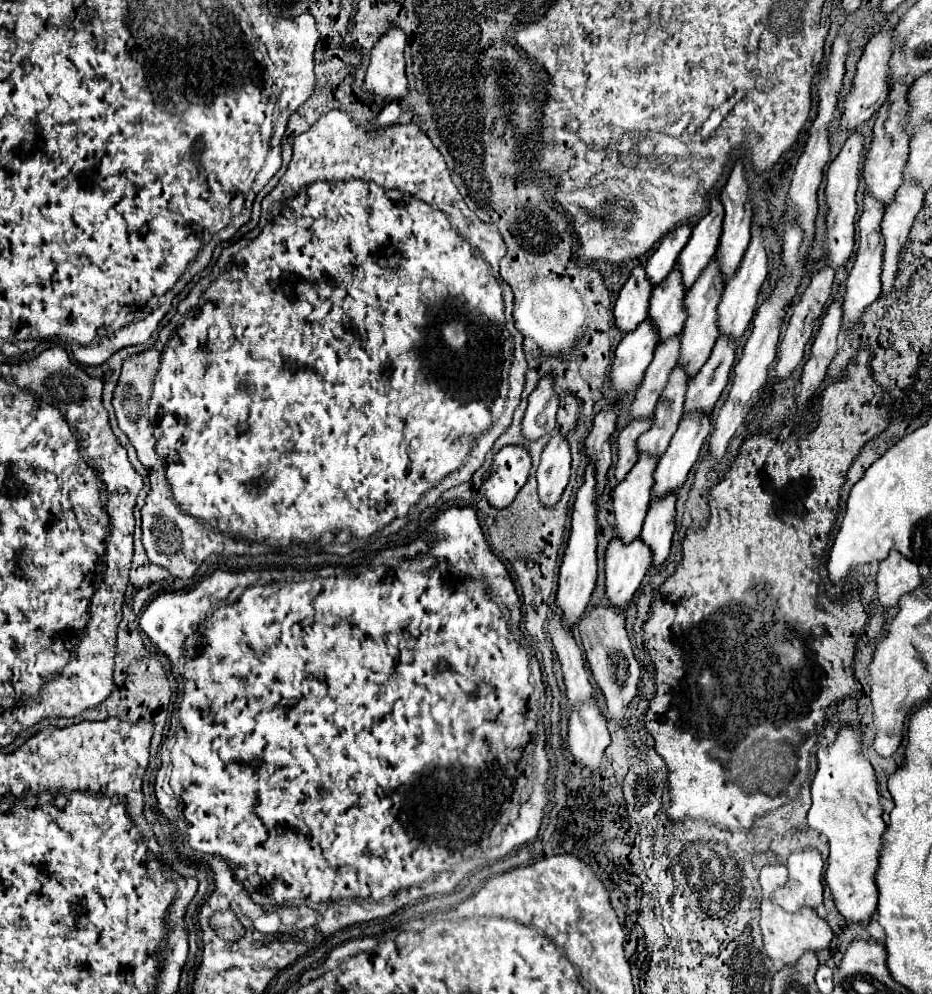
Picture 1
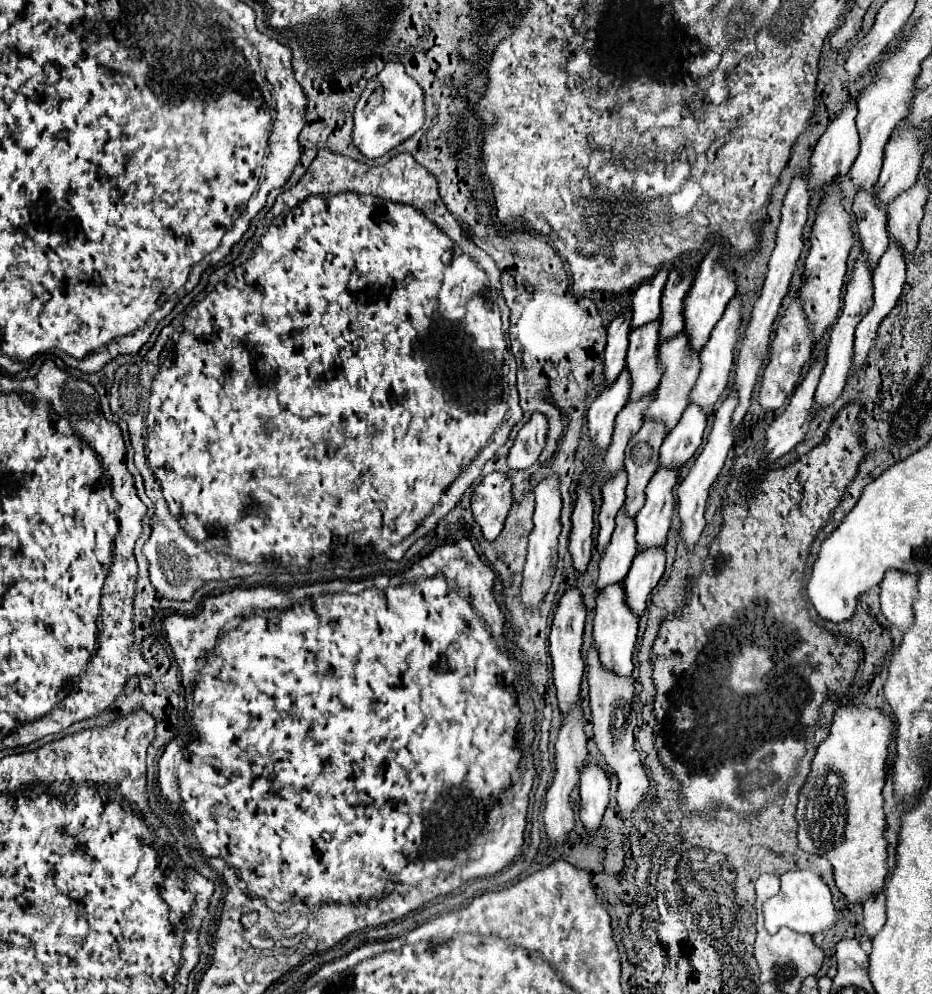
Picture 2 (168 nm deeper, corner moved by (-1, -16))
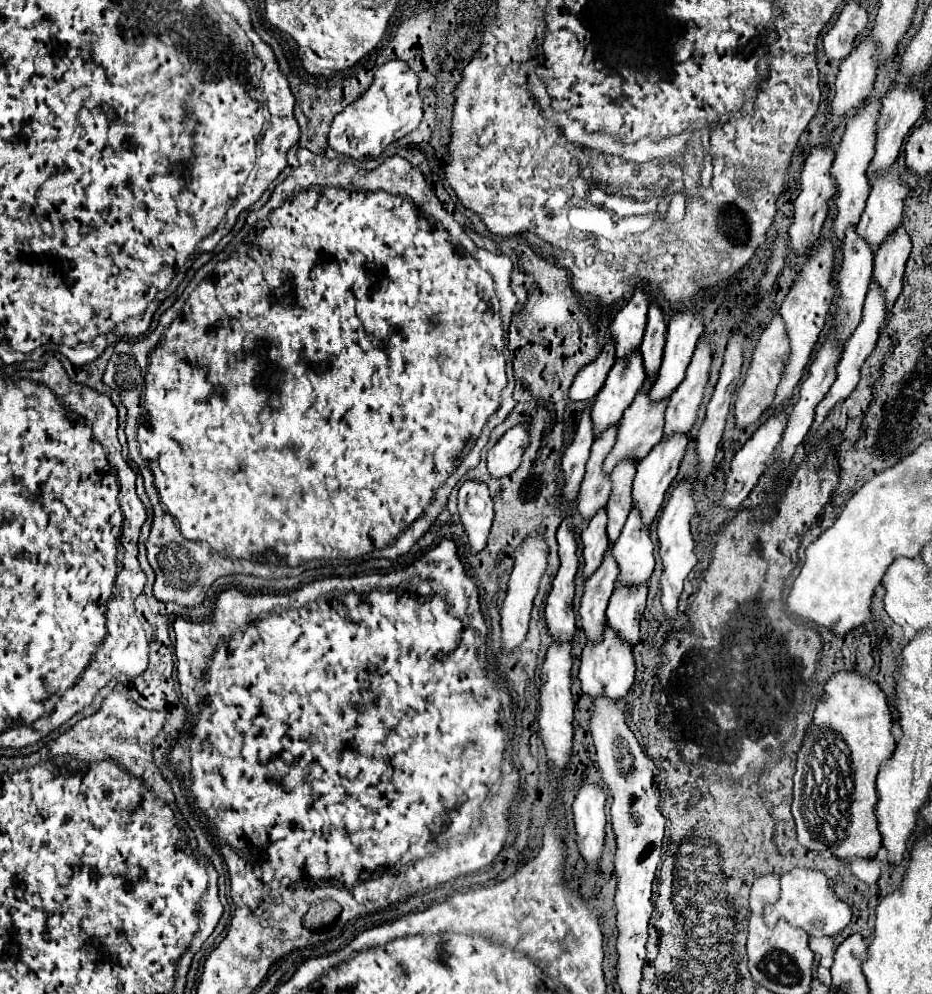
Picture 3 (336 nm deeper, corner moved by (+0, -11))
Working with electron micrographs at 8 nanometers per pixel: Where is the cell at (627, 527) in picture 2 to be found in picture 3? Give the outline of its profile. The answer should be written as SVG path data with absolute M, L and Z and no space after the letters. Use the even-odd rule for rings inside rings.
M609 541L609 549L603 557L601 567L585 581L585 593L581 599L581 625L587 635L587 639L601 639L603 633L603 623L605 623L605 609L609 603L609 597L615 589L617 575L619 575L619 565L613 557L613 541Z

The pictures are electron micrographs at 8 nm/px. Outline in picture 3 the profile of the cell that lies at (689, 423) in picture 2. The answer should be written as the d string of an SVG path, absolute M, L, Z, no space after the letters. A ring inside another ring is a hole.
M689 433L671 435L669 439L663 439L661 443L657 443L651 449L651 453L645 459L639 461L637 475L635 475L635 481L633 481L633 505L641 509L641 517L645 519L645 523L651 523L655 519L655 515L659 513L663 499L665 499L665 491L669 489L669 485L673 483L673 479L679 471L687 443L689 443Z

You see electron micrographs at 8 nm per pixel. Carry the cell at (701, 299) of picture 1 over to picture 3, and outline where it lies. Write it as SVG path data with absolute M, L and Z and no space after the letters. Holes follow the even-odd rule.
M645 379L645 383L643 383L643 387L641 387L641 391L639 391L639 395L637 395L637 399L633 401L633 405L629 407L629 409L625 409L625 415L623 415L623 419L621 419L621 427L619 427L619 435L617 435L617 443L615 443L615 447L613 447L613 451L611 451L611 455L605 459L605 471L613 471L613 467L621 461L621 459L625 459L627 455L631 455L631 457L635 457L637 461L641 461L661 439L663 439L663 427L665 427L665 407L667 407L667 403L669 403L669 397L665 397L665 399L661 399L661 401L653 401L651 397L649 397L649 391L653 389L653 385L655 385L655 379Z

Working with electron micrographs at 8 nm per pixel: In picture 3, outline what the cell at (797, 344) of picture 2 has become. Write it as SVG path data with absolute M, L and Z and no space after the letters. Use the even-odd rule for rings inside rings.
M777 313L769 327L763 331L757 347L755 347L755 353L753 353L753 359L751 359L751 367L747 369L747 377L745 377L745 383L743 387L739 389L737 393L737 401L735 401L735 419L737 419L737 425L739 427L745 427L745 425L751 425L757 421L757 417L761 417L761 413L765 409L769 409L769 405L773 403L775 399L775 391L777 391L777 385L781 383L781 377L783 377L783 371L785 371L785 365L787 365L787 359L789 359L789 337L787 337L787 327L785 327L785 321L783 317Z

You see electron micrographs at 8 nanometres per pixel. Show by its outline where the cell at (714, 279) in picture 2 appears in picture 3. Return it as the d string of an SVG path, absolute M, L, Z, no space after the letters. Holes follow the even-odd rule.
M681 311L681 313L675 313L673 319L669 321L663 363L661 363L657 381L651 389L653 401L669 397L683 381L685 371L691 363L695 345L703 335L701 319L703 315L697 315L695 311Z

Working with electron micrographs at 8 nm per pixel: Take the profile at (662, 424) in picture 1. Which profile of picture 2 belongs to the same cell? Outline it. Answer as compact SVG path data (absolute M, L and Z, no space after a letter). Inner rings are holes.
M646 420L642 428L630 438L626 448L626 516L634 518L644 504L644 488L658 470L658 450L664 442L664 426Z

